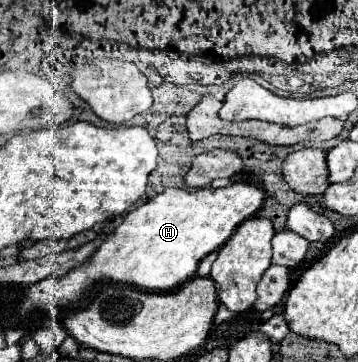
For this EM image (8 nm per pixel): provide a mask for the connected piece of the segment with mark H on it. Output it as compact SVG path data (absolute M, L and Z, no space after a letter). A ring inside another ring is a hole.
M234 181L220 189L170 187L142 207L132 209L122 225L108 235L98 249L98 255L94 255L86 267L78 267L78 271L72 271L66 279L44 279L32 285L19 305L18 313L27 315L41 310L45 315L56 315L56 309L80 301L84 291L100 279L138 285L158 293L176 291L196 275L200 261L208 253L220 249L242 221L256 215L264 199L264 191L246 181Z

